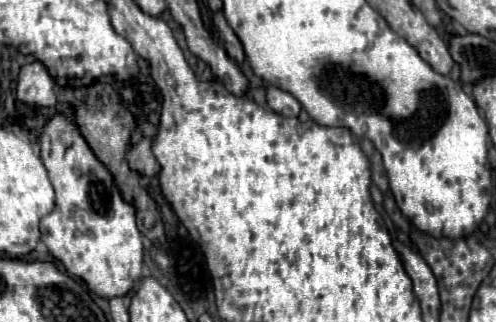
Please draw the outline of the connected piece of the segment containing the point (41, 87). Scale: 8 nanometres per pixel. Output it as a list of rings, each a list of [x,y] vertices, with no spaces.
[[[31,62],[21,68],[17,82],[17,98],[21,102],[49,108],[51,92],[53,92],[53,78],[49,76],[47,68],[41,62]]]

